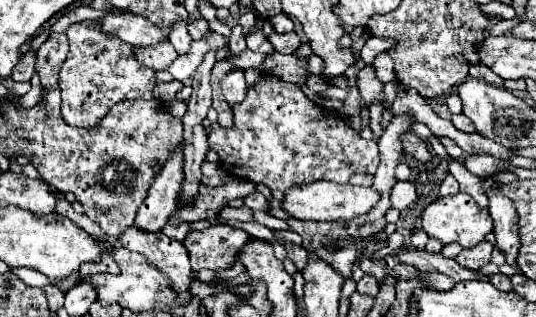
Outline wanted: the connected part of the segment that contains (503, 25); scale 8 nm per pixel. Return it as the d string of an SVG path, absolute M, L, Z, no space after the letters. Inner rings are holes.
M513 18L511 20L501 19L495 26L493 26L488 32L491 36L501 36L507 31L513 29L520 20Z

